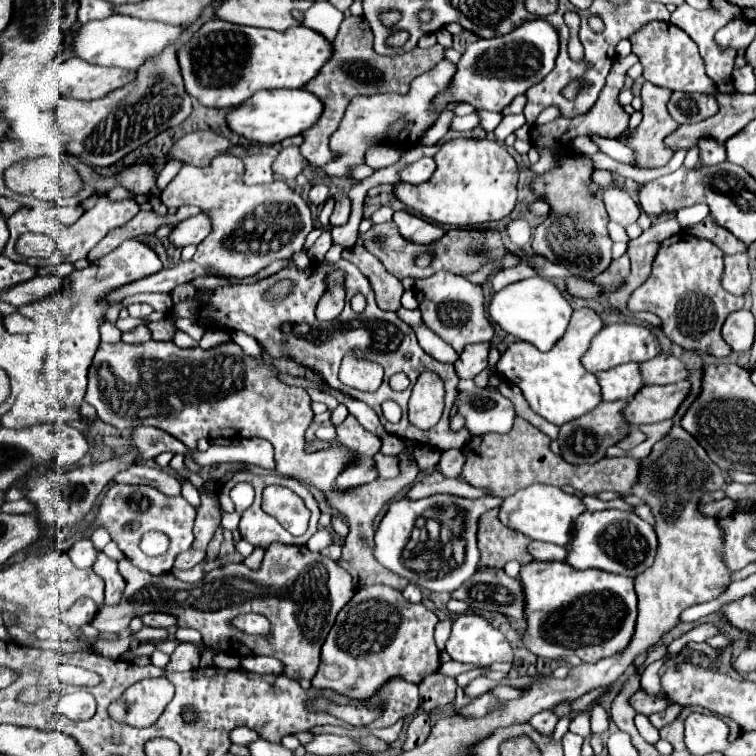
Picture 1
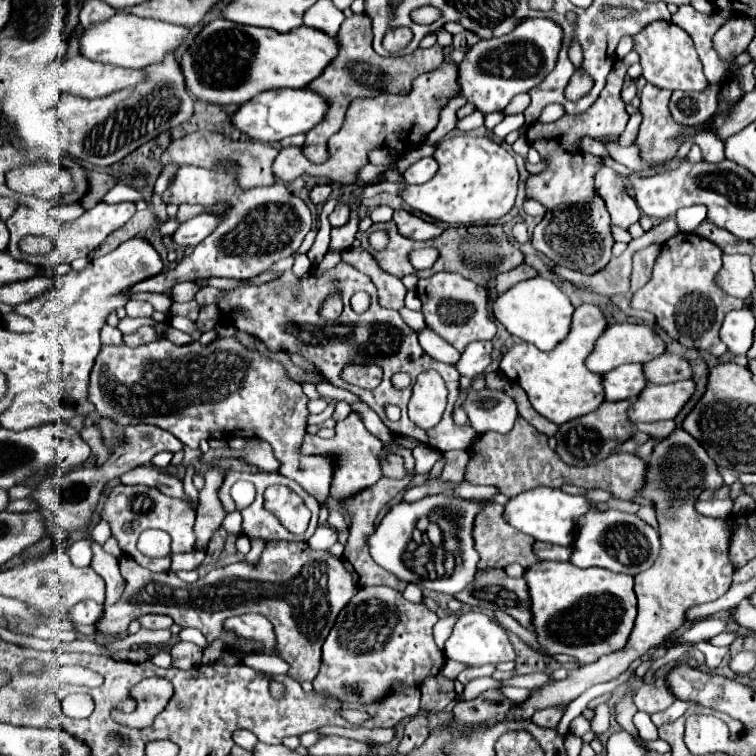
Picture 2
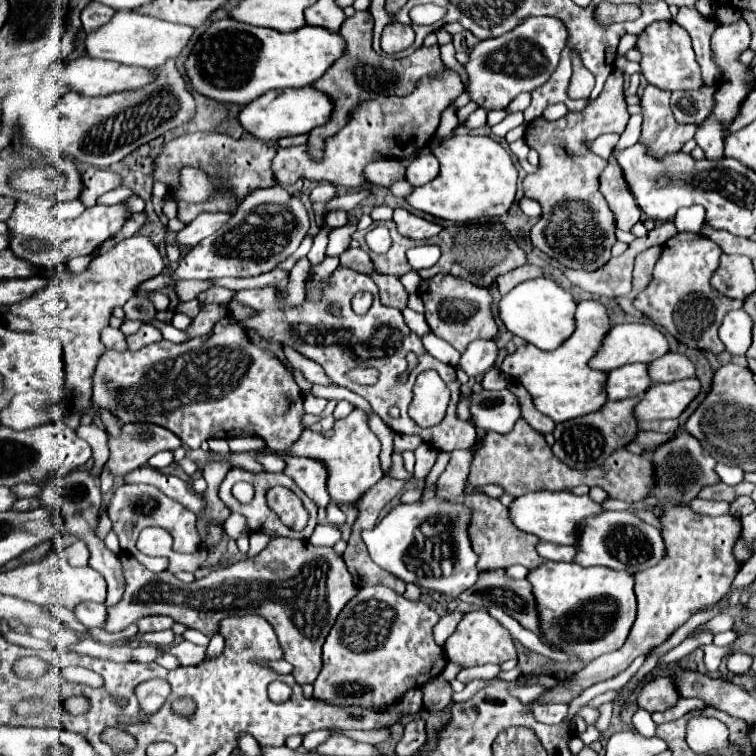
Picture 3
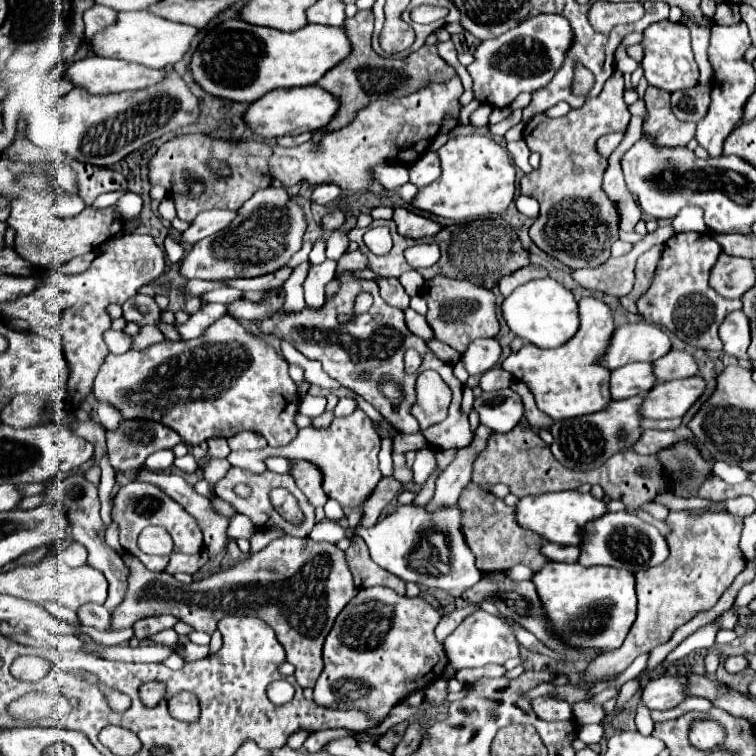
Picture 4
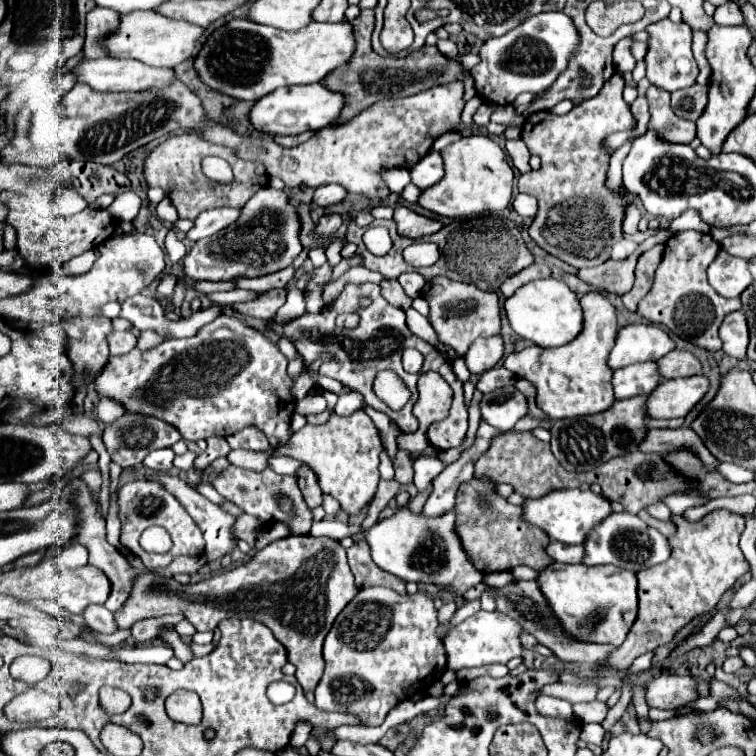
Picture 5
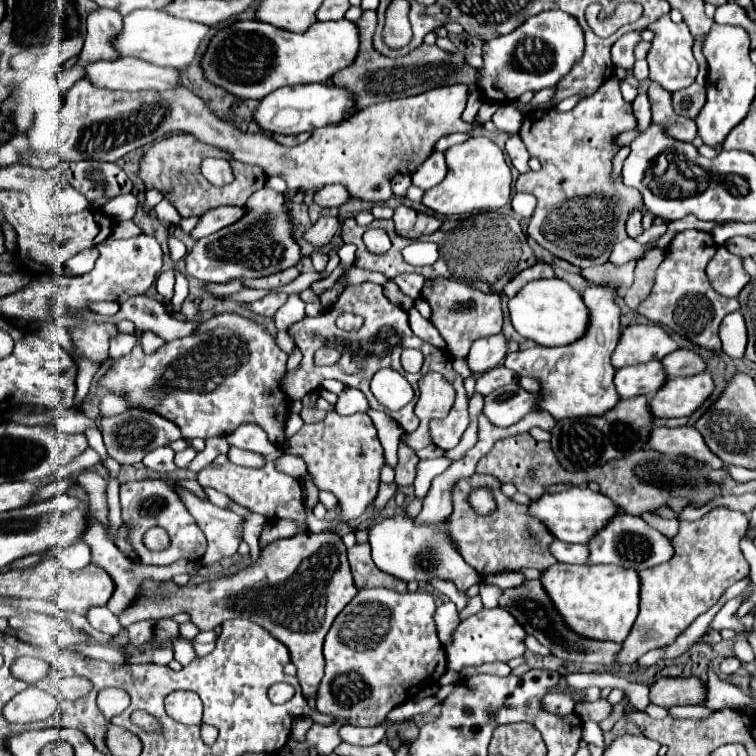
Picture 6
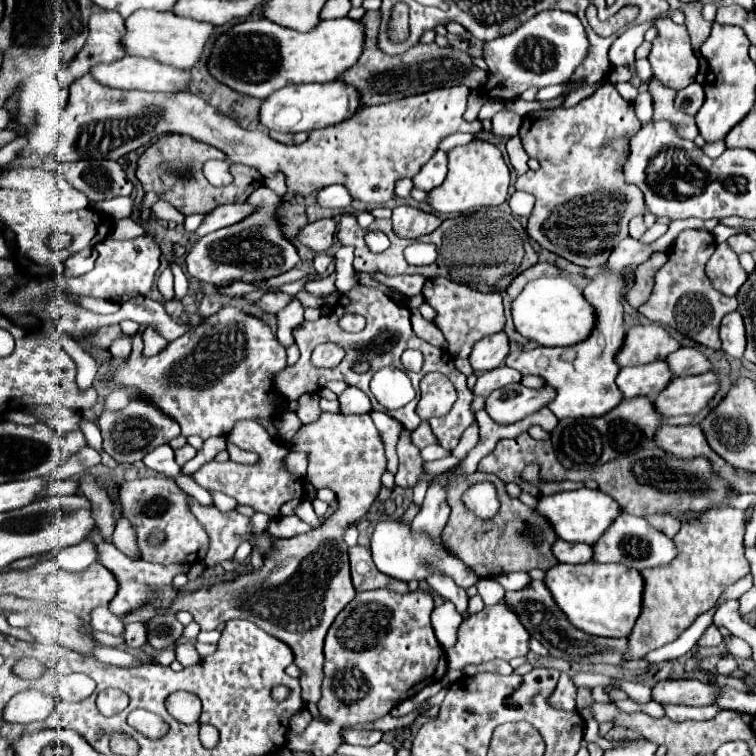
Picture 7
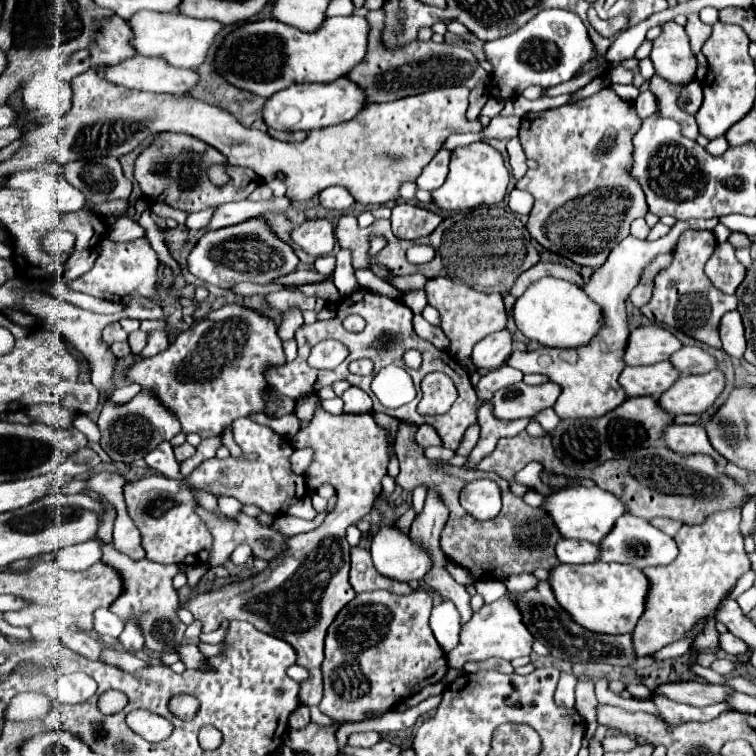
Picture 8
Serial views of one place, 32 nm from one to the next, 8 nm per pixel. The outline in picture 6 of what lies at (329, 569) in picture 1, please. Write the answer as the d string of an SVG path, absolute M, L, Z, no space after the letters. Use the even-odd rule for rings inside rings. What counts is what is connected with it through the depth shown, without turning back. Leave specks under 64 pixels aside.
M296 534L292 538L268 544L256 562L240 568L232 576L202 582L198 586L178 586L174 580L154 582L142 580L140 592L118 622L128 628L144 618L166 618L186 612L200 630L214 630L232 616L256 620L290 648L290 660L298 668L298 682L304 696L316 696L316 688L324 674L322 642L334 618L356 596L354 578L346 558L346 546L336 534ZM298 568L298 582L296 582Z

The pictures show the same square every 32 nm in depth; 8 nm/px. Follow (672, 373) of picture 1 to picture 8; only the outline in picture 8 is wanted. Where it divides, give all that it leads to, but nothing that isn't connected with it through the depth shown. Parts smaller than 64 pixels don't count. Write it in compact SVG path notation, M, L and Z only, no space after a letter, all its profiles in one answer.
M682 346L670 356L670 364L680 374L704 374L716 368L716 360L698 346Z

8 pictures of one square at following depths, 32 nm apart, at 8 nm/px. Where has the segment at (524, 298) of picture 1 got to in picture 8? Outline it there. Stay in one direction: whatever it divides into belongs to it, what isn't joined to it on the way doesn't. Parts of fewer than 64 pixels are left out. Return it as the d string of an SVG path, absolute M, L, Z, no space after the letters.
M540 278L532 282L524 294L516 298L512 316L516 328L542 346L576 348L588 344L588 340L592 340L592 336L602 328L602 312L598 304L592 304L576 284L562 278Z

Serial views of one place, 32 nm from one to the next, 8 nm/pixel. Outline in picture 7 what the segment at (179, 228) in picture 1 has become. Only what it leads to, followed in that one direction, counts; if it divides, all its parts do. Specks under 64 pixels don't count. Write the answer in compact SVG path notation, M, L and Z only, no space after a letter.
M246 202L244 204L226 204L226 206L220 206L220 208L214 208L212 212L206 214L206 218L202 220L202 224L198 226L198 230L194 234L198 238L202 238L210 232L224 228L224 226L232 226L232 224L240 222L244 216L248 216L252 212L254 212L254 206L248 206Z

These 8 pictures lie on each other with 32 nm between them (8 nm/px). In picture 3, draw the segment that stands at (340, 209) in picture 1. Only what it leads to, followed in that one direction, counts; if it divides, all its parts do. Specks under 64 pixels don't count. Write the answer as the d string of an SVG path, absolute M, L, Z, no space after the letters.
M346 210L330 212L330 214L326 214L326 222L328 222L330 228L340 228L340 226L348 224L348 212Z

